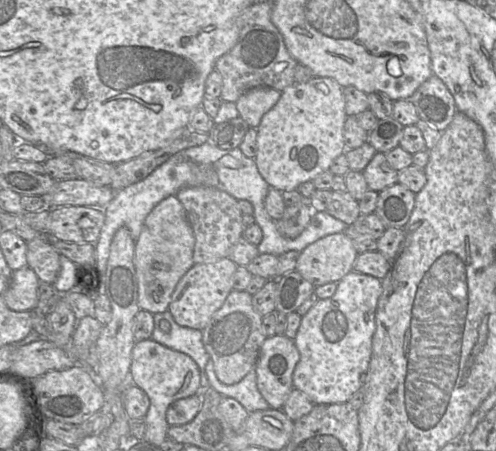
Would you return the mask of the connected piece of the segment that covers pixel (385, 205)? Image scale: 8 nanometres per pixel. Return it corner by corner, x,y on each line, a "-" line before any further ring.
400,183
379,192
375,213
386,228
403,228
414,209
416,194

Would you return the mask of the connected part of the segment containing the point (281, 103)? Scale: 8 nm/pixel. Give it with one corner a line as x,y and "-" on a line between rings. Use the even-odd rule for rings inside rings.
315,76
307,82
293,83
281,92
277,103
261,119
257,128
257,169
272,188
281,192
297,190
298,186
313,181
328,170
332,162
344,154
344,124
347,118
343,87
329,77

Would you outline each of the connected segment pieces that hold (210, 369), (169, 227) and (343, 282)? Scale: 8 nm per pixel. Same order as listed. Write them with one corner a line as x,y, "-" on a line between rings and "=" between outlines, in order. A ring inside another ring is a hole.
211,358
207,362
205,370
209,384
214,390
224,397
237,400
249,413
270,408
270,405
258,390
255,368
251,369
240,382
233,385
223,384
217,378
=
176,195
161,200
147,215
140,236
135,241
134,266
141,310
163,313
168,310
179,280
194,265
194,232
=
351,271
338,282
337,290
331,298
318,299
316,304
302,317
300,327
294,339
295,345
300,352
300,360
293,373
293,386
295,389
304,392
315,405
347,403
358,390
362,389
372,357
372,342
376,331
376,311
381,294
382,280
368,274

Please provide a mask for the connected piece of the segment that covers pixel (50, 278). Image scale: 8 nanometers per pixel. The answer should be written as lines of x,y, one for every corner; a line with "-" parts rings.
39,236
27,242
27,265
33,269
40,282
53,284
60,270
60,254
45,236

